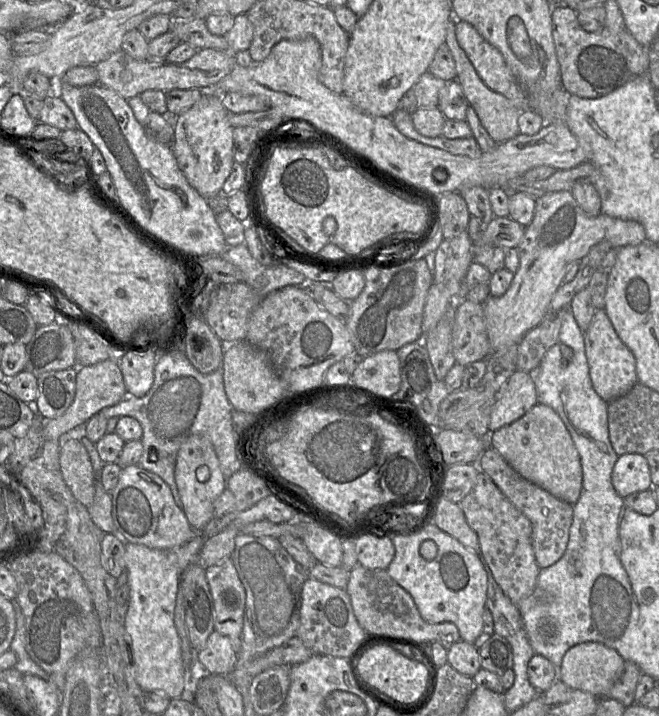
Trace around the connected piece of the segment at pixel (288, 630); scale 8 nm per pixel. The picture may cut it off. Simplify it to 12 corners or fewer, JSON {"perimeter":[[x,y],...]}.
{"perimeter":[[239,533],[235,668],[296,635],[309,571],[274,537]]}

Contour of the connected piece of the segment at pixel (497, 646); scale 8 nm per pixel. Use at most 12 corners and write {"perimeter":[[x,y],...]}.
{"perimeter":[[494,633],[478,650],[481,668],[499,677],[512,669],[512,648]]}

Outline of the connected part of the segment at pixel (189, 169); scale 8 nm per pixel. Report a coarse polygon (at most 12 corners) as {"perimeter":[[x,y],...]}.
{"perimeter":[[221,94],[176,117],[172,151],[205,199],[222,193],[234,128]]}

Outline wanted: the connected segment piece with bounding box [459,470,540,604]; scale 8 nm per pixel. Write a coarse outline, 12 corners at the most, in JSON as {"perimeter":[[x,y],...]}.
{"perimeter":[[483,471],[459,502],[512,603],[540,567],[530,521]]}

